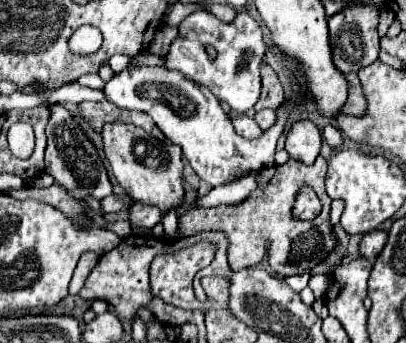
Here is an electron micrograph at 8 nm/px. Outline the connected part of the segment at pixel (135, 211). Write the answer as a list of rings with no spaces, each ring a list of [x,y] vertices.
[[[132,203],[132,207],[130,207],[130,221],[136,227],[140,225],[140,227],[152,229],[156,223],[162,221],[162,213],[160,213],[160,209],[156,209],[156,205]]]

